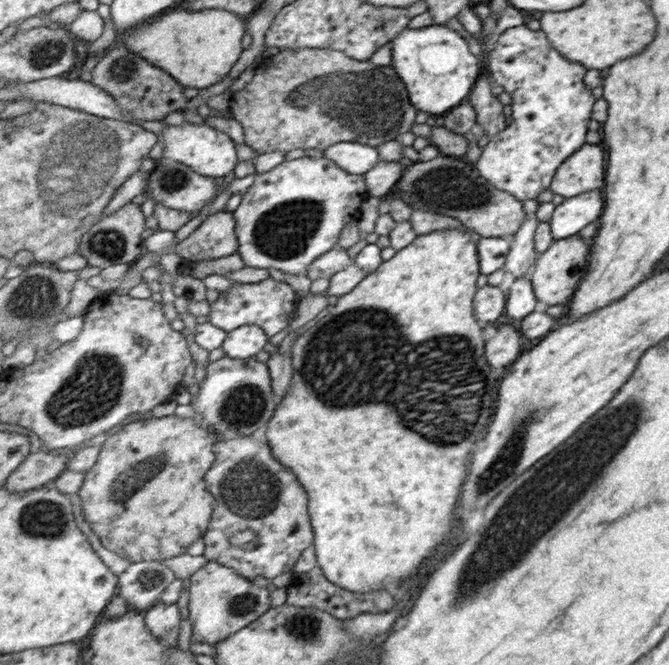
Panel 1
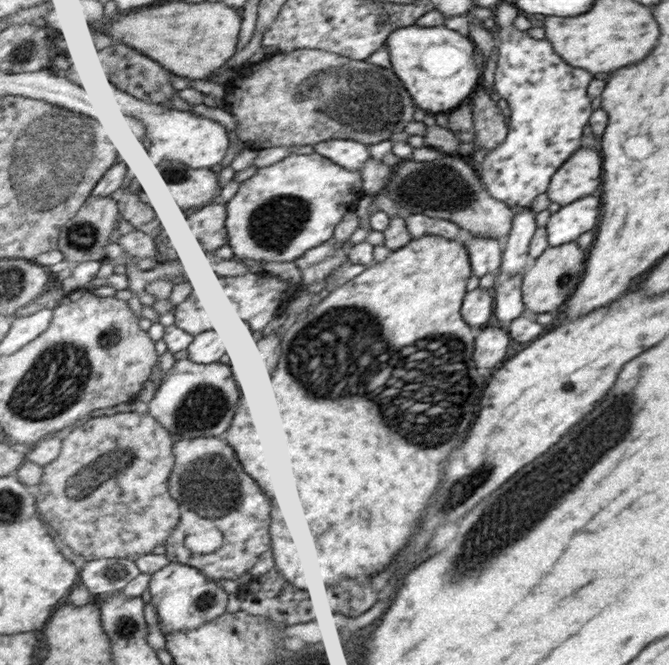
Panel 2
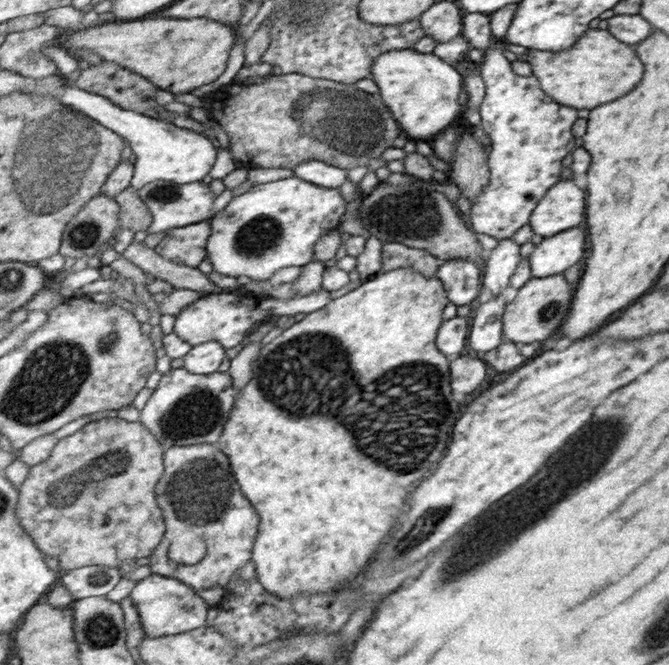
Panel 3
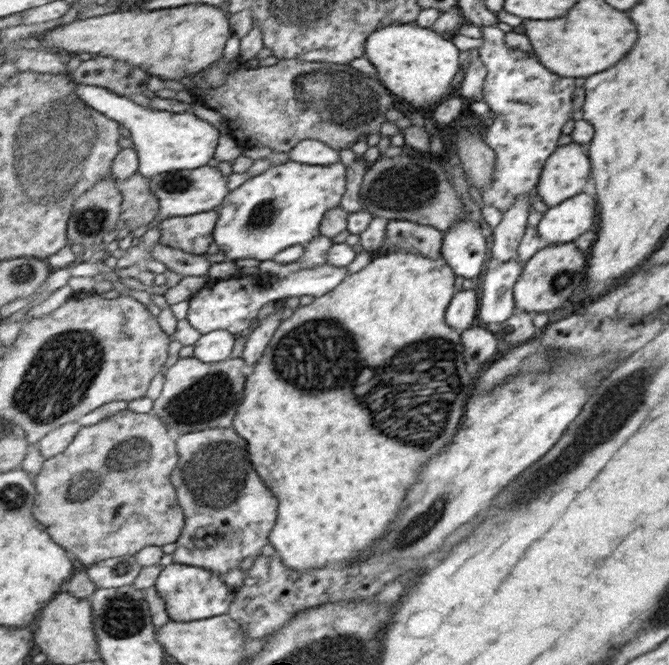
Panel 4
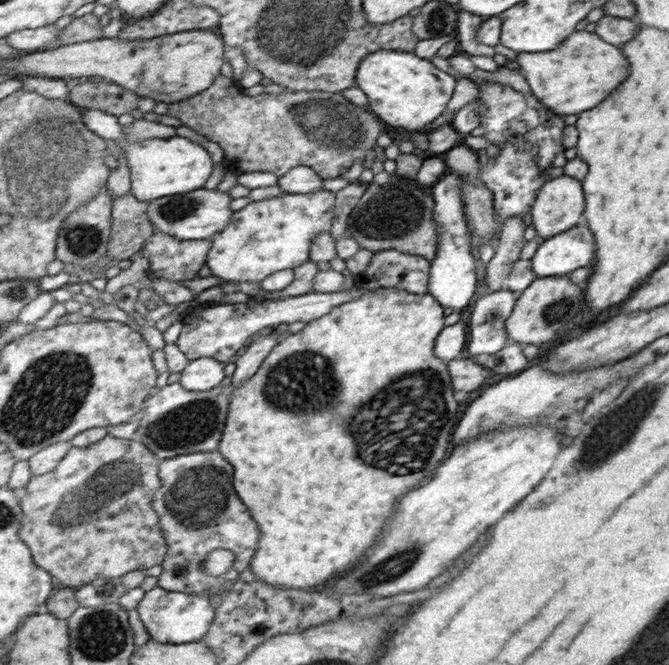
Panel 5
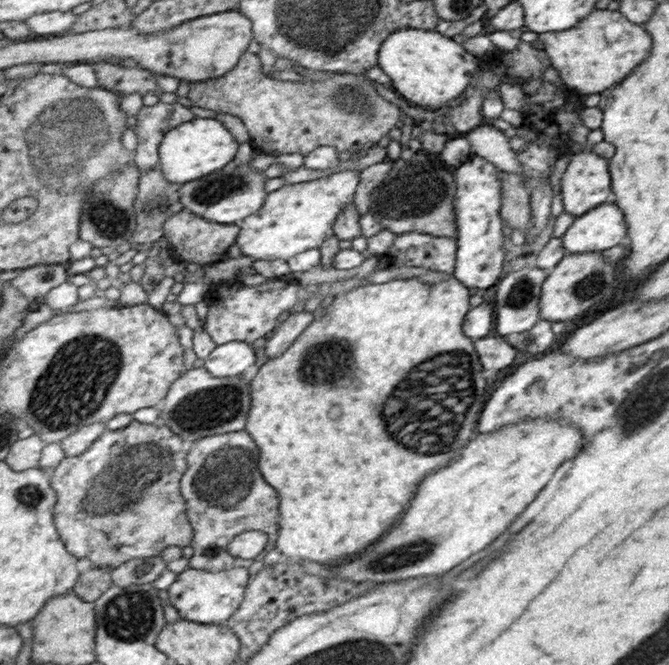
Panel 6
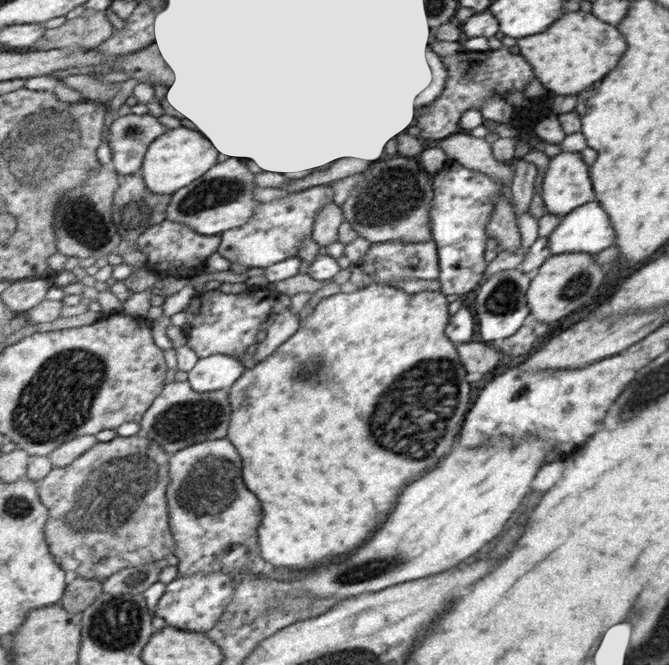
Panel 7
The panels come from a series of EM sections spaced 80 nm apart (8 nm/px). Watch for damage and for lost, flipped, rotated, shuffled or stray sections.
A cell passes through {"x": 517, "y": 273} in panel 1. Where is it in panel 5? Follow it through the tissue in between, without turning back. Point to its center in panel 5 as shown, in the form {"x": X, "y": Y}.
{"x": 512, "y": 243}

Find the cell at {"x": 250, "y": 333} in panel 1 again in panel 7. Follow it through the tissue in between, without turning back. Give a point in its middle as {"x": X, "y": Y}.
{"x": 215, "y": 373}

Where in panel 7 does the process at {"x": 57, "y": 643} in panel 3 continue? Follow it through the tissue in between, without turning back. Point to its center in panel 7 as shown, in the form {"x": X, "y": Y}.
{"x": 50, "y": 645}

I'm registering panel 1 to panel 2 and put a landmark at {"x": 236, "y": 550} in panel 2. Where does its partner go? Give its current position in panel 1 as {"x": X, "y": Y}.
{"x": 275, "y": 548}

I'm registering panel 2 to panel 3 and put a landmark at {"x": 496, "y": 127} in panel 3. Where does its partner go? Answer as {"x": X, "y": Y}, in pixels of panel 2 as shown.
{"x": 510, "y": 94}

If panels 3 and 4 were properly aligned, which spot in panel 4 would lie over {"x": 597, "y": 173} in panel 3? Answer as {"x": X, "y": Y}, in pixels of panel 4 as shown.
{"x": 600, "y": 141}

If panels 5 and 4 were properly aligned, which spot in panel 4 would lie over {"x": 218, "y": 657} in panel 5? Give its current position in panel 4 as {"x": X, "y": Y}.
{"x": 236, "y": 631}

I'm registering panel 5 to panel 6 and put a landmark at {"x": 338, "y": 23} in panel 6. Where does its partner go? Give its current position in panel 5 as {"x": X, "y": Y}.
{"x": 312, "y": 42}

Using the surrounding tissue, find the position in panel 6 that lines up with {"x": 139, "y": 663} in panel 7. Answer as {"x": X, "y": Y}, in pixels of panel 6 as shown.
{"x": 149, "y": 651}

